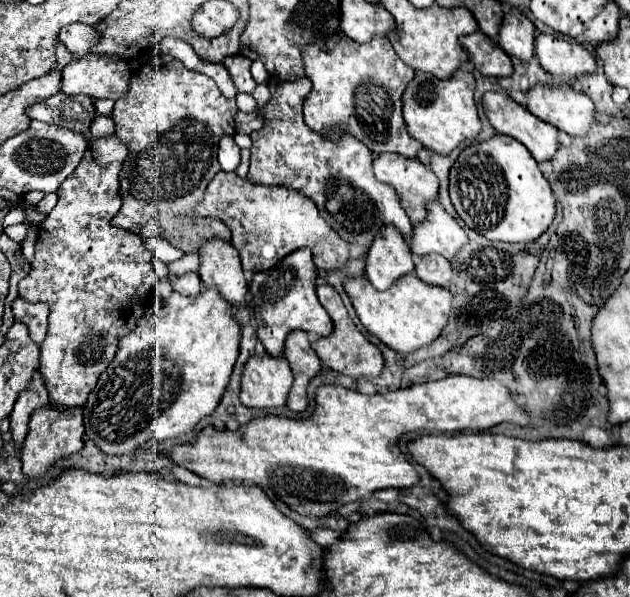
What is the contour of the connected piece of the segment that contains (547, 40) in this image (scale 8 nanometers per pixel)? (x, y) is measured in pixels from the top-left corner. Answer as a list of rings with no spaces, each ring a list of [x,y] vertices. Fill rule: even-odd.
[[[548,34],[536,38],[536,56],[548,74],[564,80],[592,74],[596,70],[596,60],[584,46]]]

